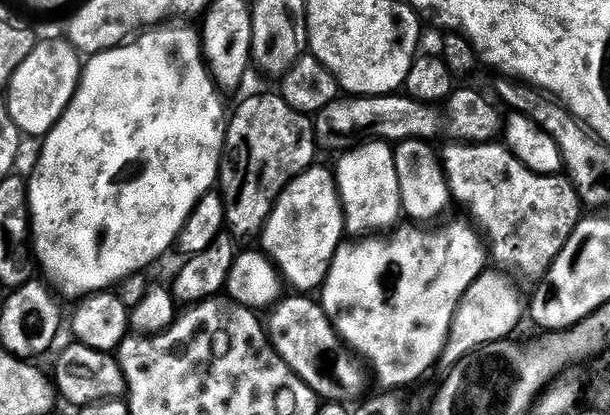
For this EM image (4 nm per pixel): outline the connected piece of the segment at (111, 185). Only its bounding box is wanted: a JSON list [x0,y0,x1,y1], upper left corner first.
[28,26,230,302]

